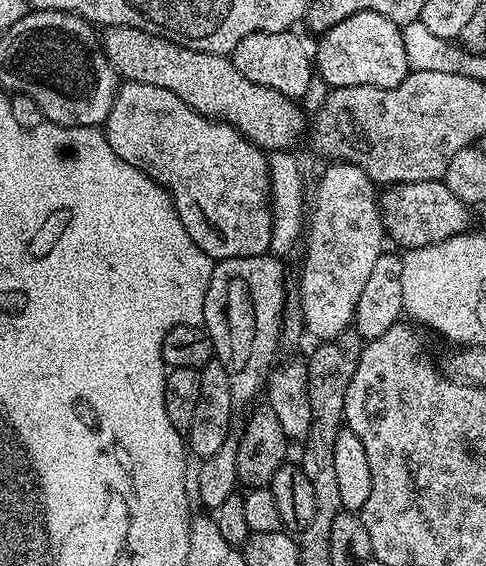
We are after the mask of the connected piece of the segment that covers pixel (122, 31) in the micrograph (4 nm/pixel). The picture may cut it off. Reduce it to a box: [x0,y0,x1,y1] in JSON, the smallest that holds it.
[101,26,303,152]

